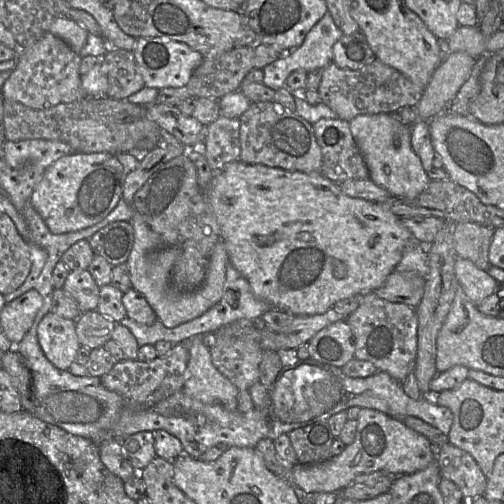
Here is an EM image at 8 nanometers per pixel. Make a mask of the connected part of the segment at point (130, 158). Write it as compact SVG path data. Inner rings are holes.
M71 152L45 169L31 195L31 205L53 234L90 227L117 206L125 179L138 163L139 159L132 153Z

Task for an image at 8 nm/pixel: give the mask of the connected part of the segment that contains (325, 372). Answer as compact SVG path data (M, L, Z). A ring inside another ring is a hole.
M33 323L24 338L14 345L12 349L22 356L31 374L34 394L33 415L72 435L89 440L93 440L95 437L106 438L106 440L122 440L143 431L155 432L164 430L181 441L183 454L187 454L193 458L200 458L210 447L222 443L227 444L229 447L254 448L261 439L267 438L275 441L280 435L288 434L296 428L305 427L316 422L327 422L331 416L352 407L377 410L401 421L408 416L413 416L437 428L446 436L448 436L453 424L451 411L437 404L432 394L430 396L423 395L420 399L416 400L411 399L403 391L401 382L396 381L386 372L377 371L372 376L366 378L352 378L345 375L341 368L323 364L312 359L301 361L294 359L293 362L288 362L288 365L283 366L281 374L269 388L270 404L264 409L254 408L245 413L239 412L238 410L229 410L220 404L202 403L187 395L183 390L176 392L147 409L127 408L122 396L106 389L99 377L75 376L68 370L56 368L47 359L39 345L37 338L38 324Z

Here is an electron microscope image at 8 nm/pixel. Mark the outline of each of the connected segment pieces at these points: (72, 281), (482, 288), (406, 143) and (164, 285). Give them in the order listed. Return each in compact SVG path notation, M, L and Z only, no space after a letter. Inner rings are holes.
M88 270L70 271L62 288L75 300L81 313L97 310L99 287Z
M458 257L455 262L458 283L473 303L480 303L496 292L500 284L472 261Z
M378 113L359 115L349 121L349 128L369 170L369 179L386 189L392 197L412 199L430 184L421 159L411 146L411 126L403 124L397 115Z
M134 213L131 224L134 229L134 245L127 261L130 281L132 287L146 298L163 325L174 328L189 322L203 315L222 299L225 292L226 268L229 263L222 240L219 240L213 248L203 284L194 291L180 292L171 282L171 271L181 255L181 250L176 246L167 245L139 213Z

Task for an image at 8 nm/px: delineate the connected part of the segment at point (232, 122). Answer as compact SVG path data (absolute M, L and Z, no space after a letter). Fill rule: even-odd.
M219 116L206 128L206 137L201 149L212 172L212 178L219 175L224 167L239 160L240 119Z

